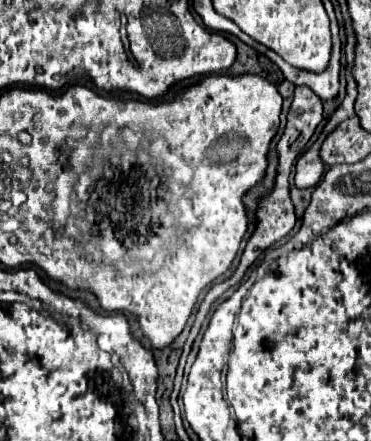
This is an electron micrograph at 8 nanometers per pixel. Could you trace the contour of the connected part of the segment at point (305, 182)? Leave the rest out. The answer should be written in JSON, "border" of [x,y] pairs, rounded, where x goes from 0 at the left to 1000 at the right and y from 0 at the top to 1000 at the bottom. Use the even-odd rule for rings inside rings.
{"border":[[[849,322],[806,363],[801,363],[801,381],[795,381],[792,413],[801,426],[849,426],[871,395],[876,395],[876,376],[865,367],[860,354],[860,331],[865,322]]]}

